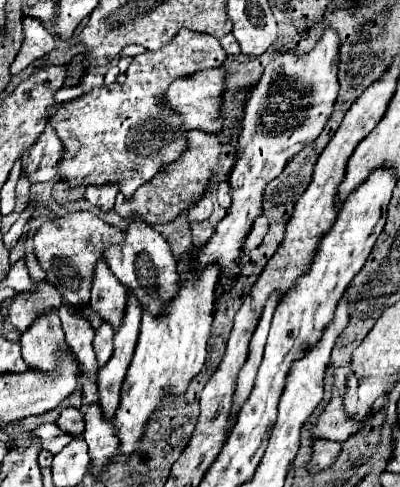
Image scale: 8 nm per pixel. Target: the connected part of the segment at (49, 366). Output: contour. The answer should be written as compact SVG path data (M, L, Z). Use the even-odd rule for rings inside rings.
M58 311L40 315L38 321L32 323L32 327L26 333L22 333L20 345L22 345L24 361L30 369L36 369L42 373L56 371L60 361L56 353L66 349Z

